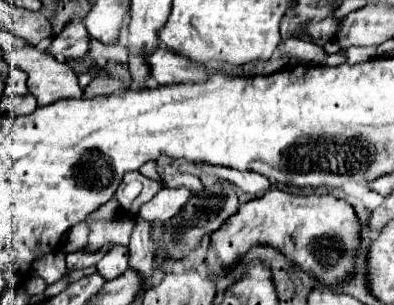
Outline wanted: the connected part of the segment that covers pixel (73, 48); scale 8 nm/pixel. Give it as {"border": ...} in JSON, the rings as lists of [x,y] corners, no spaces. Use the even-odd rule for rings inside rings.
{"border":[[[73,19],[57,37],[51,39],[47,53],[61,61],[83,57],[89,51],[89,35],[83,19]]]}

